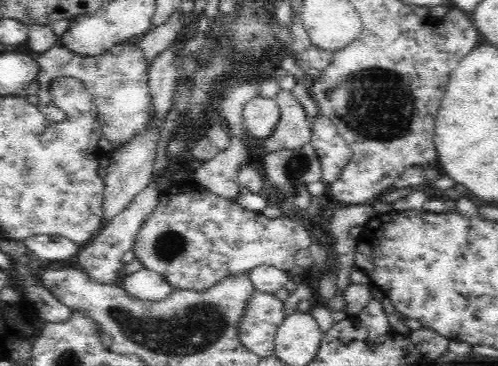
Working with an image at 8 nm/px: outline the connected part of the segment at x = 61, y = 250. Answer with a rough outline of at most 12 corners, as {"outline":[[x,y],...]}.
{"outline":[[60,235],[22,239],[37,260],[69,260],[82,247]]}

